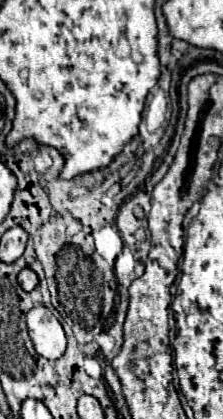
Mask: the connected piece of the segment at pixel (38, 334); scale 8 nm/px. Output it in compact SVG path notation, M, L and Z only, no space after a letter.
M35 306L27 312L27 330L33 340L37 354L47 360L57 360L65 354L67 338L63 326L53 316L53 312L45 306Z

